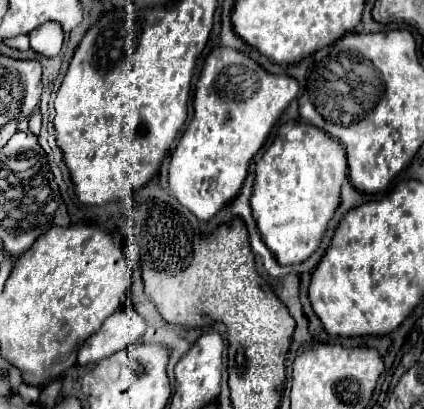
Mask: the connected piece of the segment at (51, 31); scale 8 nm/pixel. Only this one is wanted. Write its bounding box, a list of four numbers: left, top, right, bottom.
[30,22,64,56]

